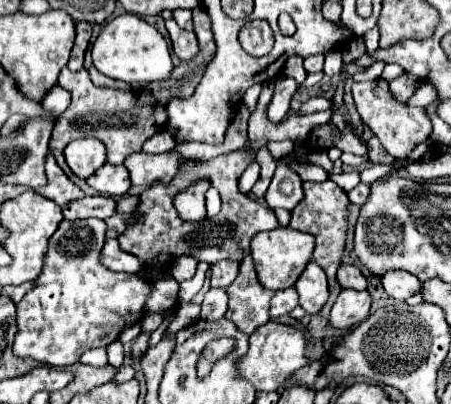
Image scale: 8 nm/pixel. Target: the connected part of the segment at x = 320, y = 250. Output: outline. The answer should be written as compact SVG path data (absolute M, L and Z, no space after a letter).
M331 179L323 181L323 183L303 183L303 199L301 203L291 211L291 223L289 227L293 229L299 229L299 231L305 231L305 233L311 233L317 241L315 245L315 253L313 253L313 261L325 271L327 275L329 285L329 298L318 313L322 318L328 318L331 306L336 301L341 287L337 283L337 269L341 265L341 257L343 257L343 251L345 251L345 239L347 239L347 225L349 225L349 197L347 193Z

